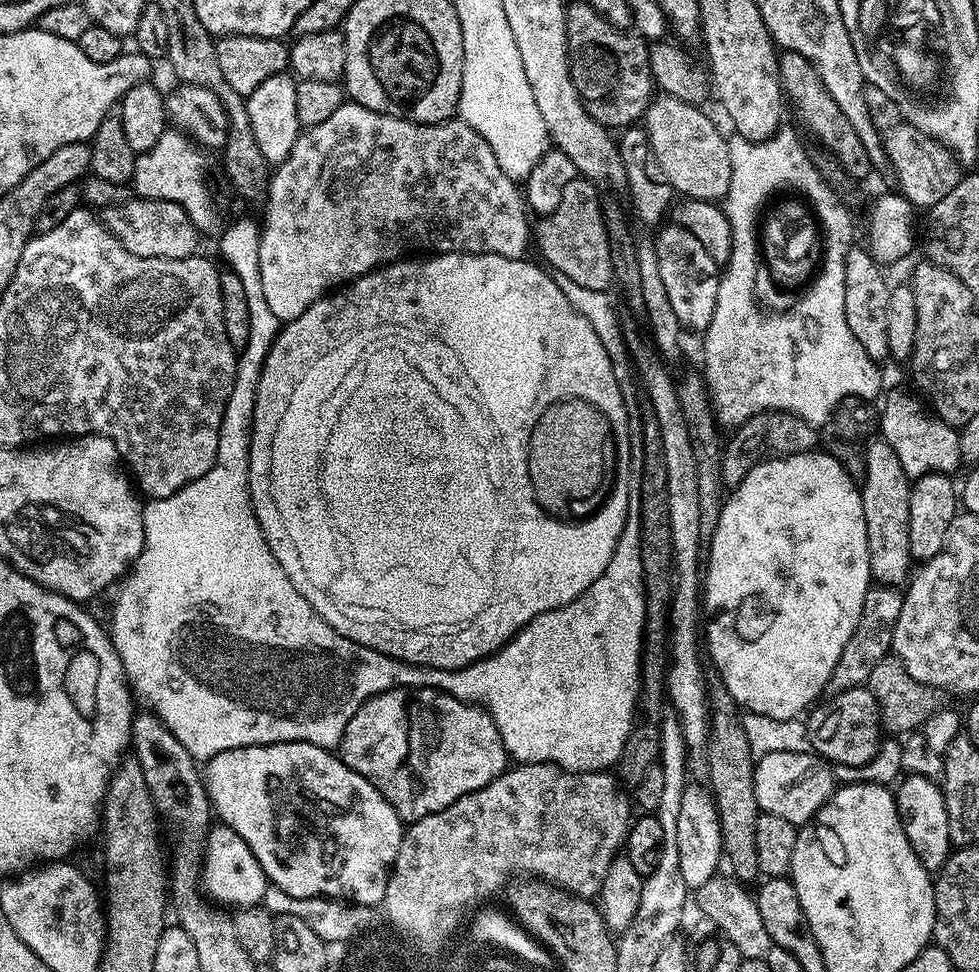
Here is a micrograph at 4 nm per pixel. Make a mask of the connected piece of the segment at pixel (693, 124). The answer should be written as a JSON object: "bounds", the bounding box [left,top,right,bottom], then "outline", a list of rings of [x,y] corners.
{"bounds":[642,94,730,201],"outline":[[[660,94],[656,100],[645,107],[642,115],[642,127],[648,134],[648,141],[652,147],[652,158],[659,175],[667,180],[673,193],[690,200],[719,201],[727,193],[730,184],[730,154],[726,136],[716,129],[716,124],[704,112],[699,112],[696,104],[688,104],[667,94]]]}

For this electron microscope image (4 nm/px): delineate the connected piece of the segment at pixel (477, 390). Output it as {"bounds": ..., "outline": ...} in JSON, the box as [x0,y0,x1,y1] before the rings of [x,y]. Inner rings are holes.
{"bounds":[248,252,634,670],"outline":[[[441,252],[429,255],[427,258],[401,258],[377,268],[375,272],[367,272],[365,276],[360,276],[357,280],[351,281],[347,286],[341,287],[331,294],[321,296],[301,316],[287,321],[278,332],[265,360],[252,415],[250,433],[252,444],[248,448],[248,489],[252,494],[252,509],[256,511],[256,517],[264,531],[266,542],[270,546],[274,558],[278,558],[282,570],[286,570],[290,582],[294,582],[294,586],[306,598],[306,602],[310,602],[310,606],[314,606],[314,610],[323,620],[330,622],[330,626],[334,626],[334,630],[338,630],[343,636],[355,641],[356,644],[361,644],[364,648],[374,648],[377,652],[392,657],[393,660],[399,660],[401,664],[415,664],[418,668],[455,670],[464,668],[467,664],[474,664],[478,660],[485,660],[487,656],[492,656],[500,651],[535,616],[541,616],[550,610],[574,602],[574,598],[581,596],[588,588],[584,584],[520,584],[520,580],[516,580],[516,584],[504,584],[504,552],[508,552],[508,564],[528,564],[528,560],[532,560],[532,564],[536,564],[536,556],[544,556],[544,564],[556,564],[556,568],[600,568],[604,572],[606,566],[610,566],[610,558],[618,546],[618,538],[622,534],[622,530],[628,525],[630,519],[628,503],[631,500],[633,503],[634,500],[634,472],[632,476],[634,465],[632,463],[632,443],[630,442],[630,422],[628,421],[630,405],[624,401],[624,392],[620,389],[621,377],[614,374],[610,354],[606,350],[606,346],[602,346],[602,338],[598,338],[598,334],[594,334],[594,326],[590,326],[590,322],[586,322],[584,315],[578,310],[574,310],[574,306],[570,306],[566,294],[562,294],[562,290],[558,286],[555,275],[551,271],[545,270],[539,263],[536,264],[531,264],[528,258],[506,258],[502,254],[486,254],[485,252]],[[560,400],[590,402],[590,406],[597,408],[610,422],[612,437],[616,443],[616,483],[612,485],[608,499],[591,516],[581,519],[579,522],[569,522],[564,518],[549,516],[536,501],[528,473],[528,443],[536,420],[542,418],[542,414],[550,405],[556,404]]]}

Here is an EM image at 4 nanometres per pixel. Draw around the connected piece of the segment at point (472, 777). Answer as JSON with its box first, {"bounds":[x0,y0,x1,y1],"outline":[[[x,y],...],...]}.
{"bounds":[338,686,510,822],"outline":[[[413,686],[387,688],[386,691],[377,692],[375,696],[371,696],[364,701],[354,716],[346,722],[346,730],[340,739],[338,755],[347,768],[362,774],[362,778],[366,778],[366,782],[370,782],[377,788],[382,794],[382,798],[386,798],[386,802],[400,815],[401,821],[404,822],[426,818],[426,814],[434,814],[438,810],[450,806],[458,798],[462,798],[466,794],[494,782],[494,778],[501,776],[510,764],[510,752],[504,747],[504,738],[487,708],[476,702],[461,700],[448,692],[440,691],[439,688],[416,688]]]}

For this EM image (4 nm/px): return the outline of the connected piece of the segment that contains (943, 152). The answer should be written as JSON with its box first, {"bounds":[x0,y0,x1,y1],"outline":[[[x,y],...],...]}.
{"bounds":[884,122,962,209],"outline":[[[902,122],[897,128],[887,133],[884,152],[900,179],[899,191],[905,200],[917,209],[932,208],[939,200],[946,198],[954,186],[962,179],[961,161],[948,145],[941,143],[935,136],[929,136],[920,129]]]}

